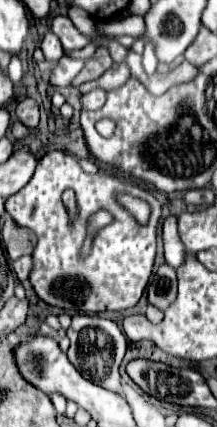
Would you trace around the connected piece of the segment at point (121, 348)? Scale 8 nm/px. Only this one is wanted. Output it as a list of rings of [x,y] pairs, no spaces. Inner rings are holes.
[[[74,315],[72,325],[66,331],[70,339],[70,349],[68,349],[68,359],[70,363],[82,373],[82,377],[90,379],[92,383],[106,387],[114,393],[122,395],[122,383],[120,383],[120,363],[126,353],[126,337],[120,331],[120,327],[106,317],[98,315]]]

